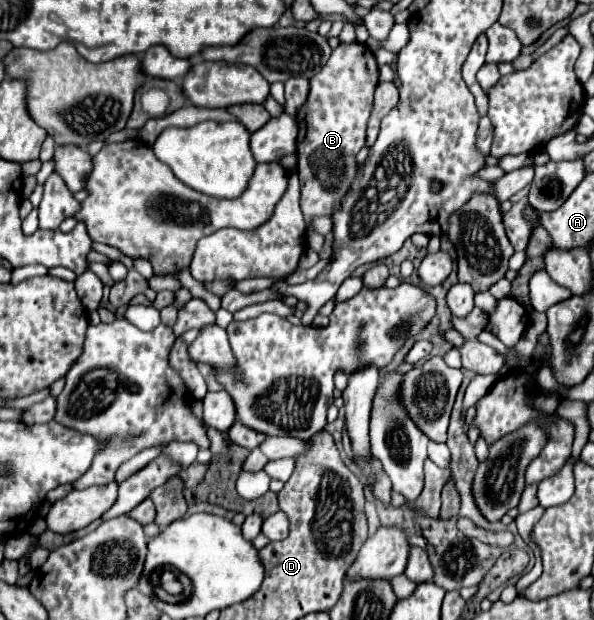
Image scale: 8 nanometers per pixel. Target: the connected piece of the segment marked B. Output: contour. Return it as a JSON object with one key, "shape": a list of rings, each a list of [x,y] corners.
{"shape":[[[339,44],[329,62],[311,78],[307,102],[297,112],[297,172],[301,182],[301,210],[309,224],[315,216],[329,216],[341,204],[353,174],[357,174],[355,154],[365,146],[369,108],[379,70],[373,52],[365,44]]]}

